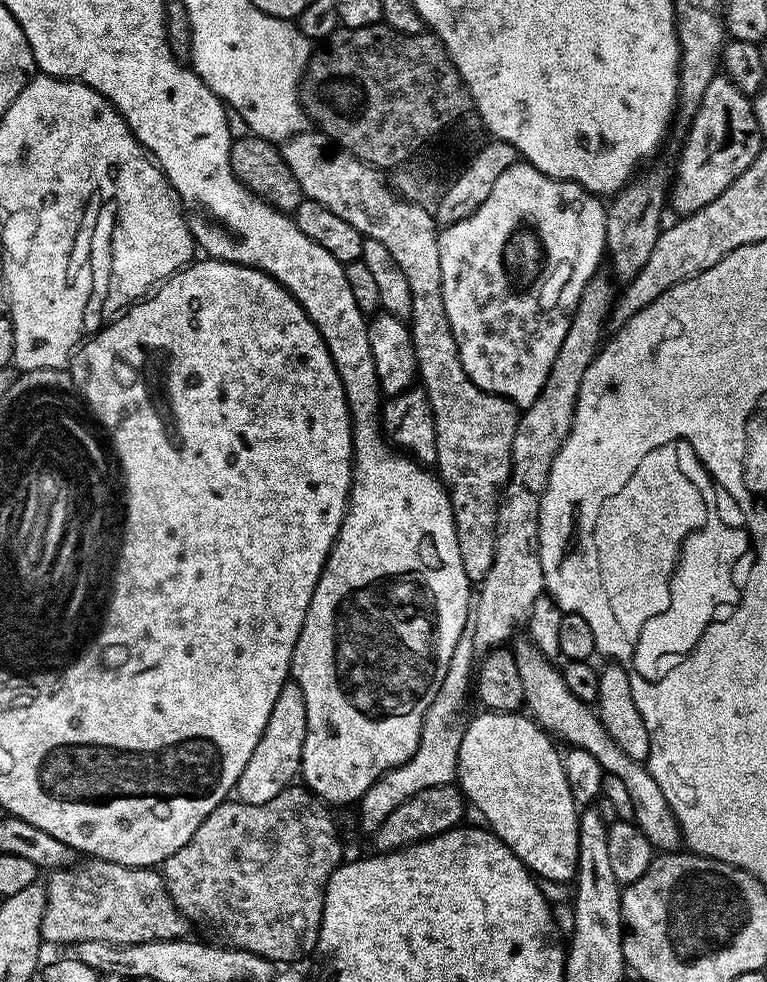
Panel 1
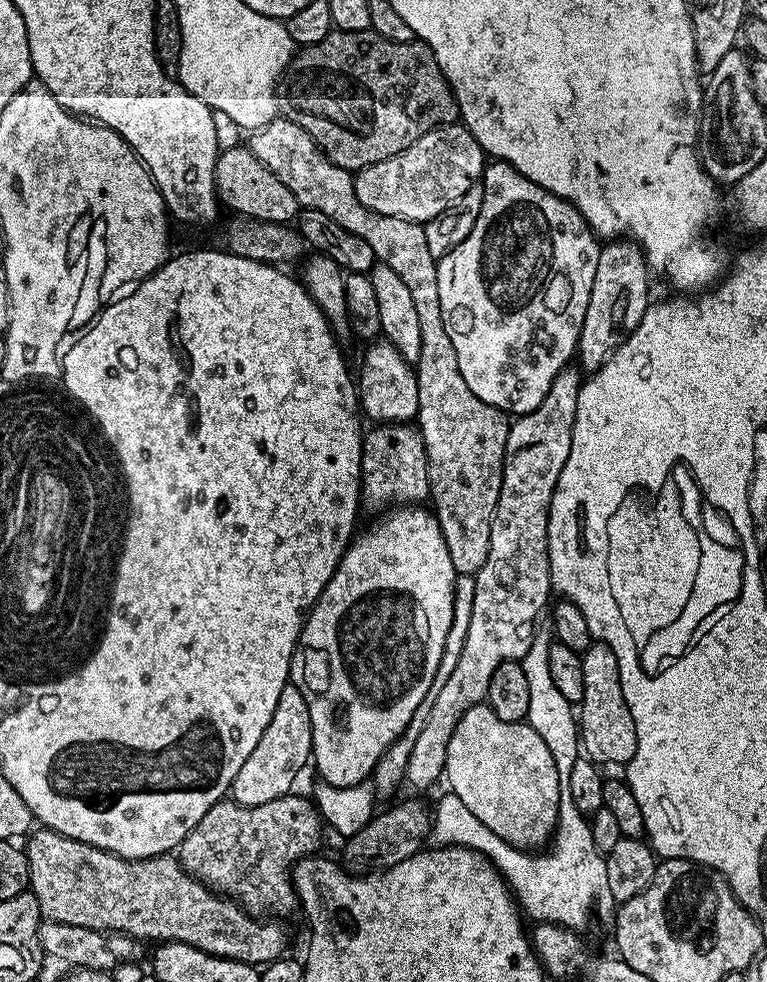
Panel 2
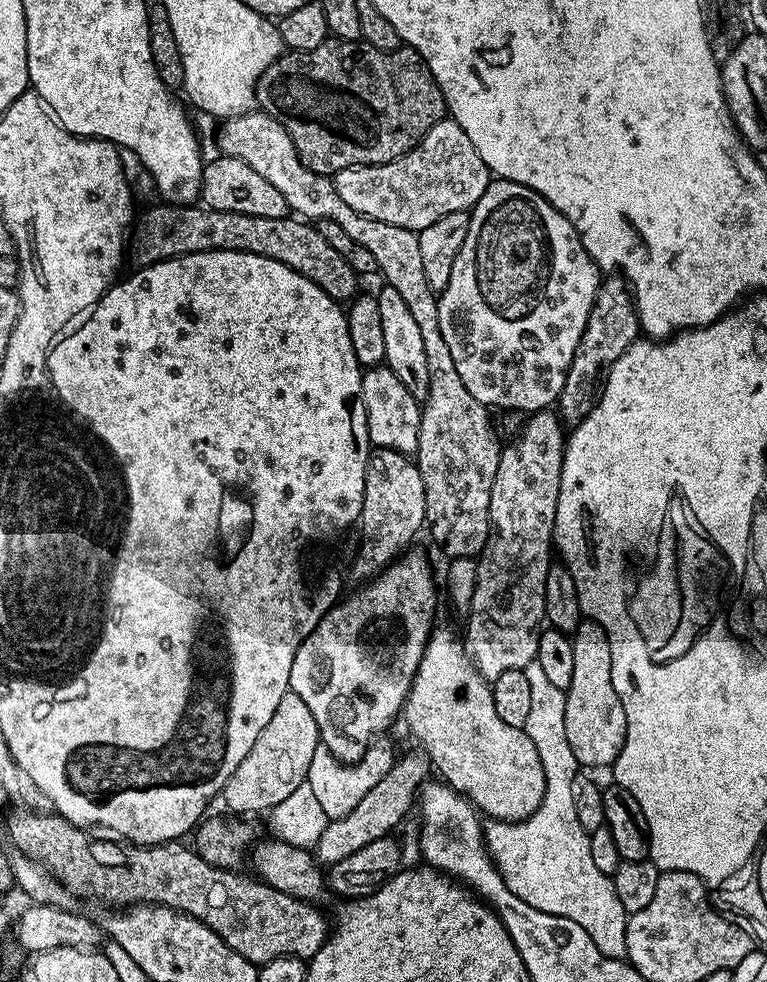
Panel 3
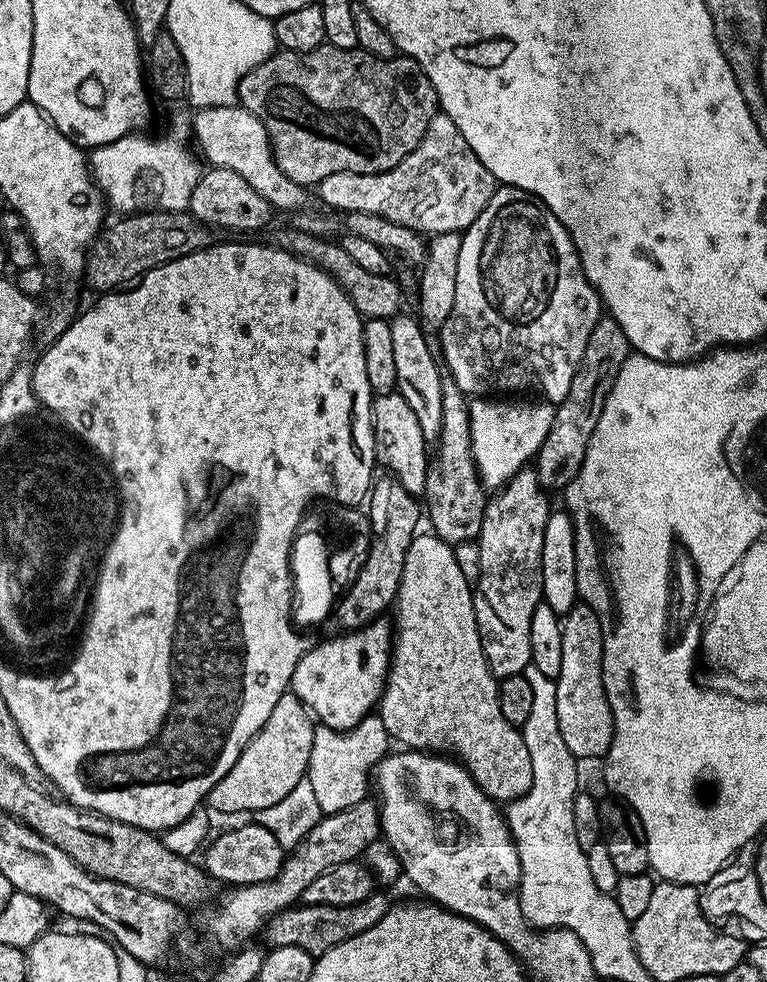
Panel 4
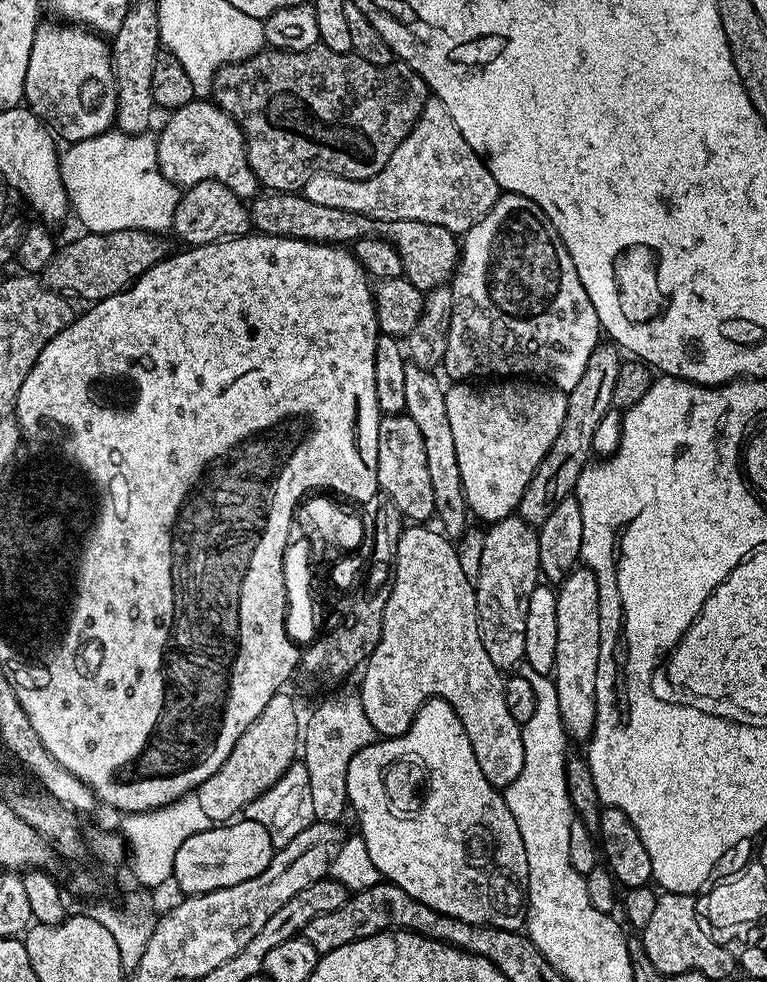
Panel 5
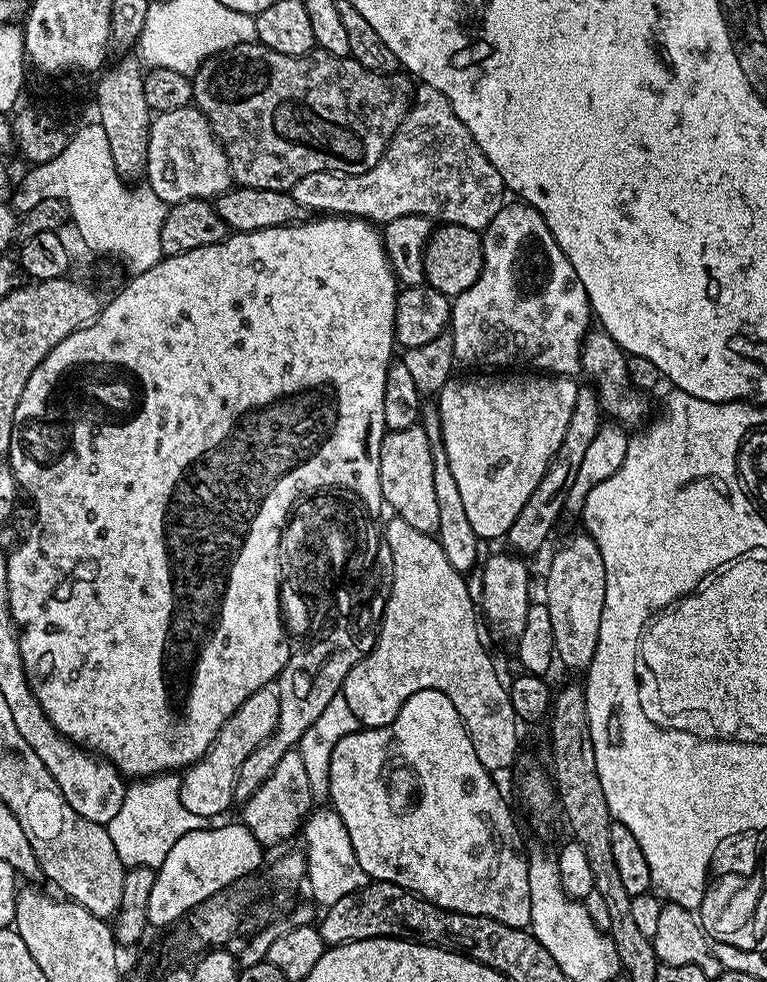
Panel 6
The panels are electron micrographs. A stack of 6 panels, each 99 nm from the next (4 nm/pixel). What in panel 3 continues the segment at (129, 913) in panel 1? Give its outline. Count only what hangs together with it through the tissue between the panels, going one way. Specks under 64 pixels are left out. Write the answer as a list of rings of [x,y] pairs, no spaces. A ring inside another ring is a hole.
[[[16,810],[13,813],[8,820],[8,836],[13,844],[11,847],[43,866],[73,897],[97,900],[100,904],[116,904],[112,906],[150,904],[184,912],[187,916],[210,926],[210,930],[214,930],[214,934],[218,934],[218,938],[222,938],[222,942],[226,942],[230,950],[242,954],[242,958],[257,966],[283,956],[296,956],[307,962],[314,954],[318,954],[318,950],[328,938],[329,917],[327,920],[316,909],[315,903],[299,900],[285,892],[275,892],[269,884],[251,875],[235,876],[235,871],[206,862],[189,845],[187,848],[184,842],[133,844],[121,842],[116,838],[99,840],[89,829],[72,824],[51,810]]]

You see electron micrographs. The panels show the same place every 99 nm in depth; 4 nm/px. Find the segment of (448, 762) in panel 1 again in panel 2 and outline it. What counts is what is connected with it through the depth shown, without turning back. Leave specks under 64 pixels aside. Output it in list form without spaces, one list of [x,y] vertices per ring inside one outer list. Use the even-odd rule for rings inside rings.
[[[459,575],[455,586],[455,604],[454,618],[451,620],[450,632],[447,634],[446,646],[443,647],[442,659],[439,663],[438,674],[436,675],[437,683],[432,684],[431,690],[422,698],[422,702],[418,704],[418,709],[414,712],[414,718],[407,724],[406,730],[403,731],[399,739],[395,740],[386,750],[382,758],[376,764],[376,769],[373,772],[370,780],[377,797],[392,795],[404,781],[406,766],[409,764],[410,750],[413,749],[413,738],[421,732],[422,726],[425,725],[426,718],[430,714],[434,700],[438,696],[438,691],[441,686],[446,684],[447,678],[450,678],[451,672],[458,666],[459,655],[462,654],[462,649],[466,644],[466,636],[469,634],[471,611],[474,606],[474,586],[476,585],[475,577]]]

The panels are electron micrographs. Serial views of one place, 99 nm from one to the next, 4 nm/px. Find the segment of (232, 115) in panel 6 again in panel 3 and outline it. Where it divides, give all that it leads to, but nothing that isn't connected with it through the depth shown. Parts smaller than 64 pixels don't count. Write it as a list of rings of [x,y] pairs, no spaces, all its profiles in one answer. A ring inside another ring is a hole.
[[[329,38],[322,42],[322,46],[314,46],[314,50],[306,50],[305,52],[285,51],[258,78],[256,102],[259,111],[266,113],[267,116],[272,116],[283,126],[286,134],[290,134],[290,138],[294,142],[294,150],[302,162],[302,166],[314,170],[320,176],[329,178],[335,176],[338,170],[346,170],[363,164],[385,164],[391,160],[397,160],[400,156],[405,156],[437,122],[445,119],[446,116],[442,90],[438,86],[436,79],[430,74],[428,63],[416,51],[410,47],[401,46],[395,48],[392,52],[387,52],[378,46],[368,44],[362,38],[359,40]]]

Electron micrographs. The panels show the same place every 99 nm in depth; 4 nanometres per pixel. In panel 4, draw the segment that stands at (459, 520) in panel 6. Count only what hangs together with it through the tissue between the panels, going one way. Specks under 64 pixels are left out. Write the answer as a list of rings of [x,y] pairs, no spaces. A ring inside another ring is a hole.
[[[397,314],[390,321],[394,363],[398,373],[395,391],[399,392],[402,398],[406,398],[406,403],[413,408],[414,415],[418,417],[418,426],[422,426],[425,441],[435,442],[442,430],[442,382],[445,377],[442,375],[433,345],[432,348],[428,345],[429,337],[424,326],[415,315],[404,315]]]

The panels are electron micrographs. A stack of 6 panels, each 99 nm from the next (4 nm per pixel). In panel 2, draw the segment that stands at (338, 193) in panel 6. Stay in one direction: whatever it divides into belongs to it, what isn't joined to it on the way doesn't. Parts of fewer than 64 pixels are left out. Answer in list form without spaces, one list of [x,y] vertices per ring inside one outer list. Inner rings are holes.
[[[463,123],[444,124],[441,128],[430,130],[414,142],[414,146],[406,146],[402,154],[394,154],[394,158],[386,158],[377,164],[371,164],[365,168],[359,169],[355,173],[356,193],[358,200],[370,210],[378,214],[386,214],[394,218],[403,220],[414,220],[423,222],[442,214],[462,194],[469,192],[471,188],[477,187],[481,183],[486,167],[486,154],[482,146],[470,134],[470,130],[465,128]]]

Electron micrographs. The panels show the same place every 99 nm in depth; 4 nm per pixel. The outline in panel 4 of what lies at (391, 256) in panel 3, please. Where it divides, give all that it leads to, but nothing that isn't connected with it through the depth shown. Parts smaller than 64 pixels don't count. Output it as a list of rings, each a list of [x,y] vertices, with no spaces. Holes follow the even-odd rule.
[[[227,104],[226,106],[199,109],[195,116],[198,117],[198,132],[200,132],[200,136],[196,140],[202,140],[201,148],[206,148],[206,155],[203,159],[211,167],[234,170],[234,174],[242,174],[242,178],[246,178],[246,182],[250,182],[250,186],[254,186],[254,190],[258,190],[258,194],[262,194],[262,198],[266,198],[272,203],[273,209],[300,210],[307,205],[304,203],[308,200],[309,189],[305,185],[286,178],[286,174],[282,174],[278,162],[272,156],[272,144],[268,140],[266,126],[254,114],[250,114],[245,108]],[[445,378],[442,382],[442,430],[440,431],[440,437],[434,442],[434,455],[428,465],[428,477],[422,496],[423,499],[428,499],[428,508],[426,504],[427,523],[428,520],[432,523],[431,531],[438,538],[442,538],[446,543],[455,546],[460,543],[470,543],[479,537],[482,530],[482,518],[484,517],[486,489],[480,481],[480,475],[476,469],[474,454],[472,453],[466,393],[451,378]]]

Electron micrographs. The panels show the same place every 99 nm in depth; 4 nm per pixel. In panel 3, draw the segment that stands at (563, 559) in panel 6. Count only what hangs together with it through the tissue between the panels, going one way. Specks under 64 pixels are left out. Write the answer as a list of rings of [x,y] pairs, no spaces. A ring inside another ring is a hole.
[[[584,618],[570,639],[574,646],[574,678],[570,678],[570,686],[564,693],[566,739],[570,742],[570,750],[574,750],[577,765],[607,769],[615,764],[626,738],[626,710],[622,710],[622,702],[618,702],[618,693],[610,678],[610,638],[606,638],[606,630],[602,630],[598,622]]]

